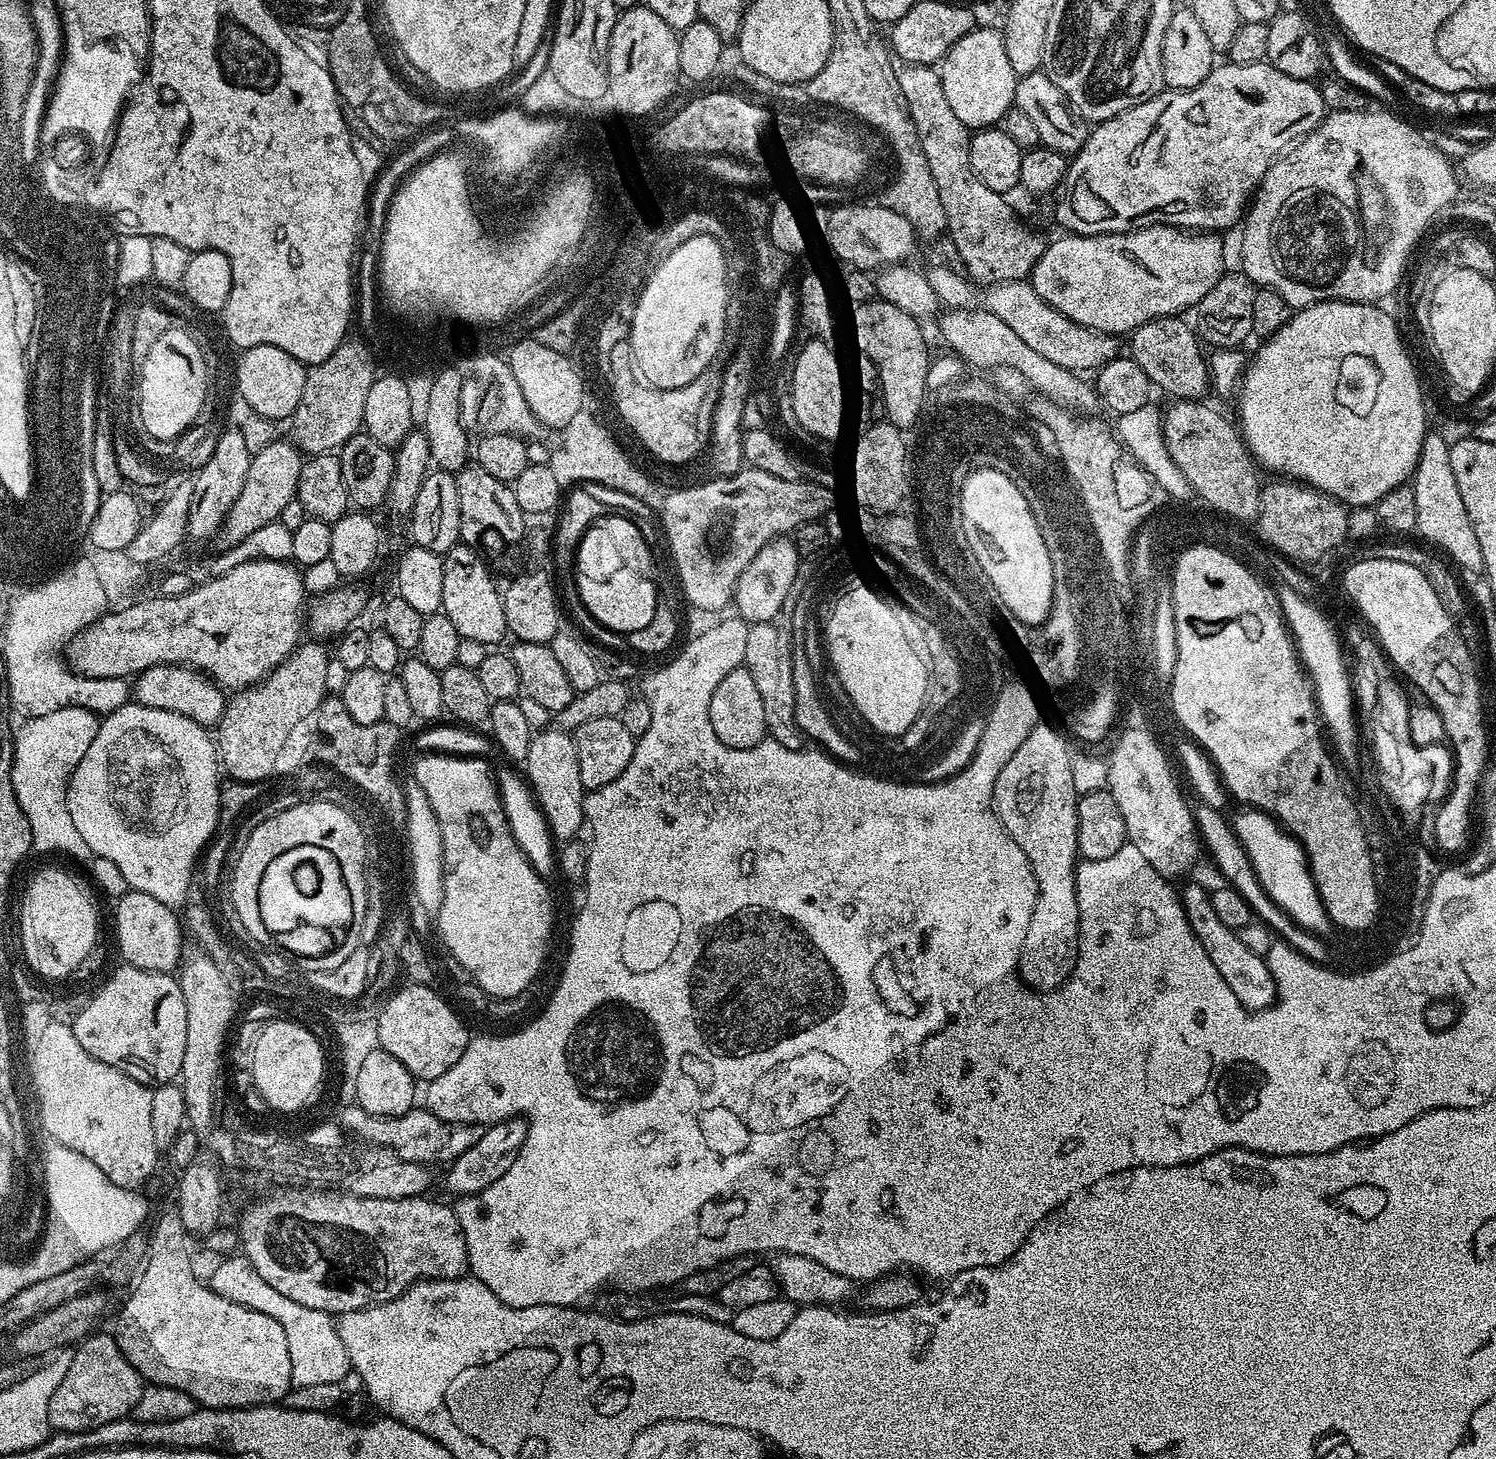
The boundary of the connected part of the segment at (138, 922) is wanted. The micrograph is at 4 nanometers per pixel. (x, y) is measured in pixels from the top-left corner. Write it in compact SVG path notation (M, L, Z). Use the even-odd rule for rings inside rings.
M131 890L125 893L116 904L116 944L124 955L123 963L148 973L175 973L181 967L182 957L185 955L185 933L182 931L181 921L176 921L177 913L158 902L158 898L150 898L150 894Z

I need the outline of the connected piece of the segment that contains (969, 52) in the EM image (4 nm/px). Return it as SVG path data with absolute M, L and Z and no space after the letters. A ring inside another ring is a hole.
M977 26L956 42L939 65L942 90L950 110L970 130L991 128L999 125L1016 102L1016 81L1018 75L1011 68L1006 54L1004 37L992 28Z

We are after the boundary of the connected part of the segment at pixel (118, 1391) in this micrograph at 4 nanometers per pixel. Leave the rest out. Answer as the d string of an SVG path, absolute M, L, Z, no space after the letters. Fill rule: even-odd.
M97 1331L79 1341L72 1361L50 1398L48 1423L62 1432L84 1432L106 1422L131 1417L146 1385L138 1370L124 1357L115 1335Z

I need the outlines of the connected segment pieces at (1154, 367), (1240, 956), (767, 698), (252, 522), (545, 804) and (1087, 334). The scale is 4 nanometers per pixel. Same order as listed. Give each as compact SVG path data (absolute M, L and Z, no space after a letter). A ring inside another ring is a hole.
M1177 315L1160 316L1136 328L1129 339L1129 355L1138 362L1149 383L1155 387L1157 385L1178 400L1198 400L1209 389L1210 373L1197 333L1183 320Z
M1188 884L1182 888L1182 903L1186 922L1192 927L1193 937L1206 950L1208 962L1214 966L1218 974L1234 990L1234 998L1242 1002L1242 1006L1250 1012L1260 1012L1276 1003L1276 980L1268 969L1268 961L1263 956L1256 956L1254 950L1246 947L1237 929L1218 922L1212 906L1212 897L1209 889L1200 884Z
M762 620L749 623L746 634L746 654L743 667L754 674L754 682L758 682L762 704L766 706L766 722L771 739L779 741L787 748L798 748L802 744L802 733L795 722L794 714L794 677L791 665L792 633L785 625L770 625Z
M288 438L276 440L252 456L242 490L238 498L234 498L224 517L222 531L219 533L222 545L240 543L254 530L267 524L275 525L279 521L282 510L285 510L291 500L296 499L296 487L304 461L305 457L299 447Z
M556 726L537 731L530 742L530 754L526 761L526 767L528 767L529 780L527 783L534 793L534 799L539 804L540 811L544 814L544 820L548 824L549 832L560 842L573 839L579 833L576 831L580 827L583 829L586 824L584 819L584 797L586 793L582 786L582 778L578 774L578 754L576 753L575 739L567 731Z
M1012 280L1010 283L995 284L987 289L987 311L1001 317L1010 329L1018 333L1025 344L1054 364L1079 372L1079 370L1097 371L1118 355L1117 337L1111 333L1099 333L1092 328L1082 327L1072 319L1065 318L1060 311L1054 310L1033 290L1031 283L1025 280Z

